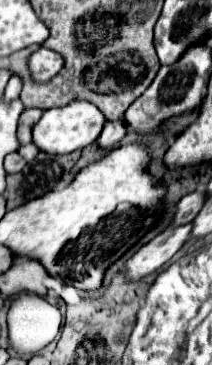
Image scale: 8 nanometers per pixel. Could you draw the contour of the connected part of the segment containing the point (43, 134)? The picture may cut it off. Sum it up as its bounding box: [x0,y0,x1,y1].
[32,100,104,154]

